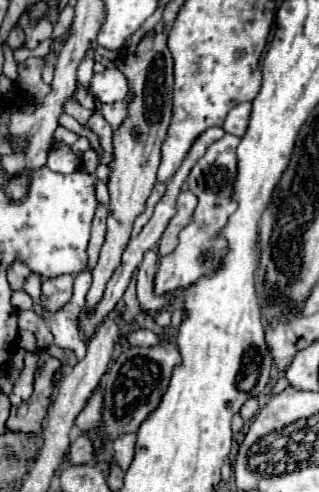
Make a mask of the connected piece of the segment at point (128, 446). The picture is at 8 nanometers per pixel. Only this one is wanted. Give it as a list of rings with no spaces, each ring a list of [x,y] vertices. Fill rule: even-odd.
[[[127,434],[127,436],[121,436],[113,442],[113,450],[115,450],[115,462],[119,464],[119,468],[125,472],[131,462],[133,462],[133,456],[135,456],[135,434]]]

